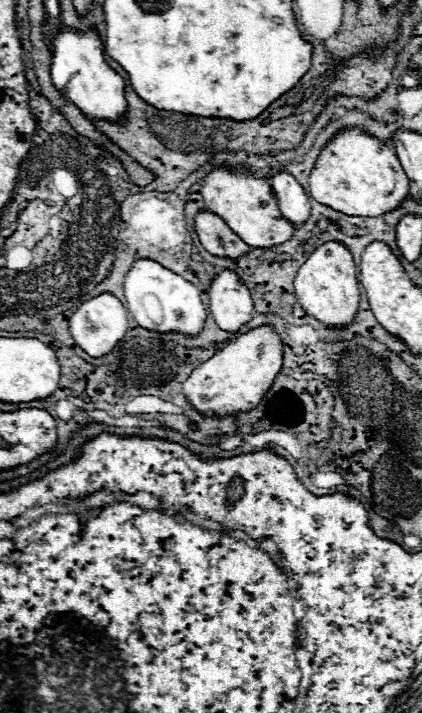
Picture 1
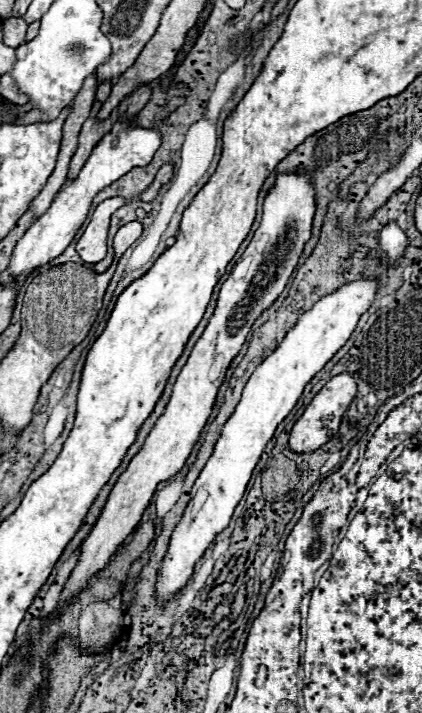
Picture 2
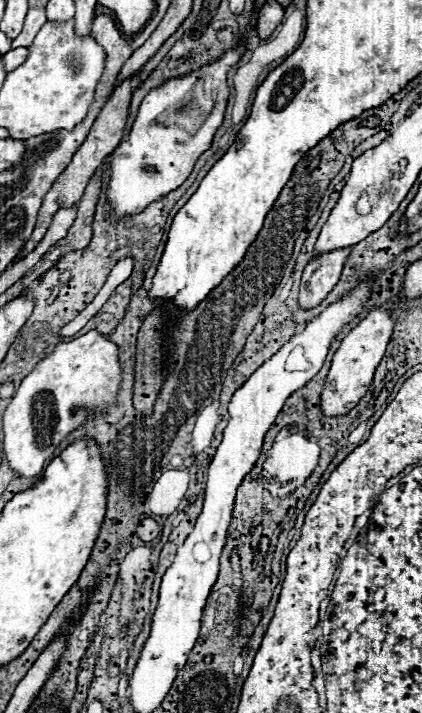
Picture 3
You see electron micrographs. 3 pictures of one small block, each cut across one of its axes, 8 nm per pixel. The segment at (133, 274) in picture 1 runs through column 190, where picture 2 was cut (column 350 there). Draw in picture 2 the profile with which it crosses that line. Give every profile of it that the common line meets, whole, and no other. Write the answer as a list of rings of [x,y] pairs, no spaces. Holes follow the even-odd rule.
[[[376,278],[356,280],[318,300],[304,316],[298,318],[296,326],[286,334],[280,346],[250,376],[234,414],[222,428],[214,454],[192,486],[192,500],[188,502],[184,516],[170,538],[170,548],[164,556],[158,576],[158,598],[170,600],[180,588],[186,586],[196,562],[204,556],[216,534],[220,534],[228,526],[234,508],[246,492],[252,470],[256,468],[266,444],[272,440],[276,426],[296,406],[304,386],[314,378],[314,374],[320,372],[324,364],[348,342],[358,318],[372,306],[376,290]]]

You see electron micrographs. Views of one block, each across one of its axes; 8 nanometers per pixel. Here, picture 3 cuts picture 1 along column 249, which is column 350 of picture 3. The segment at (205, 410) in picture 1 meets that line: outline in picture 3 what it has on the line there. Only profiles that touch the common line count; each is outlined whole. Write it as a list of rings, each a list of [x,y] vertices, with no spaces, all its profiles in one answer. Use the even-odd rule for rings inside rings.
[[[380,306],[380,308],[370,310],[368,316],[342,340],[340,348],[336,350],[336,354],[332,358],[332,368],[326,376],[326,384],[324,384],[324,390],[320,396],[320,410],[326,418],[348,414],[368,392],[376,366],[380,364],[380,360],[386,352],[386,344],[390,342],[392,328],[394,328],[392,310]]]

